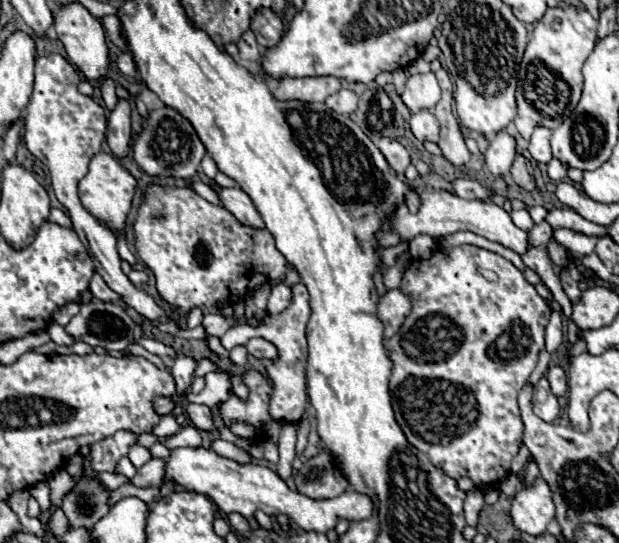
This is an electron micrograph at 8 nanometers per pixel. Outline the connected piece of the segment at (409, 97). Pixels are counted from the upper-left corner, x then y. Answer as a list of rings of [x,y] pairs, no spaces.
[[[432,72],[412,74],[406,80],[406,86],[404,86],[404,92],[400,98],[410,108],[410,112],[434,108],[436,102],[440,100],[440,86],[438,86],[436,76]]]

